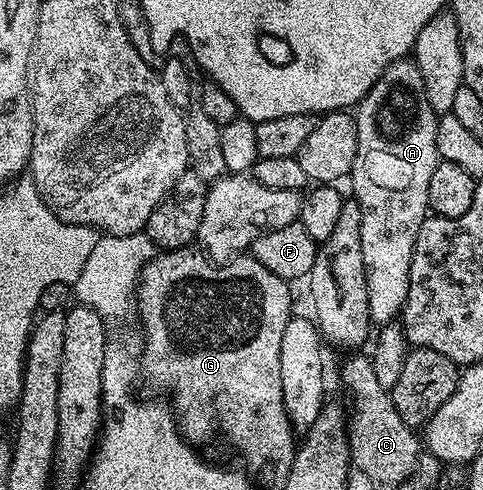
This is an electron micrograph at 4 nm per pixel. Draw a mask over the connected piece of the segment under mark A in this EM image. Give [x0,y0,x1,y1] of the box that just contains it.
[348,58,439,324]

